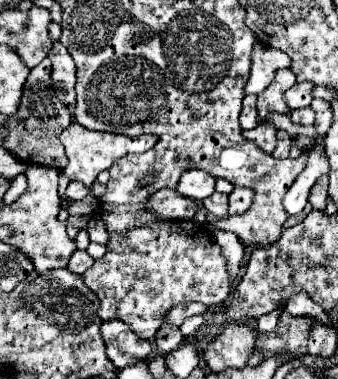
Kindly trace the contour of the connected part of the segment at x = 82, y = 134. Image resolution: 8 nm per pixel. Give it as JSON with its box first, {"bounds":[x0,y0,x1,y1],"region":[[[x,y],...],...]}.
{"bounds":[60,122,156,188],"region":[[[72,122],[62,134],[60,134],[60,140],[66,148],[66,156],[68,156],[68,166],[62,170],[62,174],[68,178],[68,180],[78,180],[82,182],[86,188],[90,188],[96,180],[96,176],[102,172],[102,170],[108,170],[118,158],[126,156],[126,154],[140,154],[140,152],[146,152],[150,150],[154,144],[156,144],[156,136],[152,134],[144,134],[144,136],[138,136],[138,138],[128,138],[128,136],[120,136],[120,134],[108,134],[108,132],[94,132],[94,130],[88,130],[76,122]]]}

